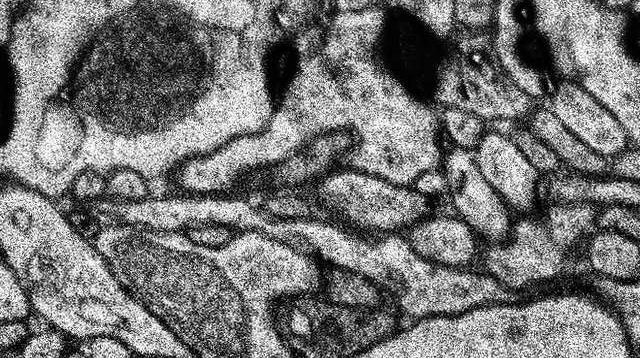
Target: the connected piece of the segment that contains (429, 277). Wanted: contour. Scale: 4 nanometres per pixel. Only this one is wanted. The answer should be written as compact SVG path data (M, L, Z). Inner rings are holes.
M182 192L176 196L155 196L149 194L142 200L118 200L103 196L87 205L90 216L94 217L97 227L102 226L136 226L144 230L181 233L187 231L192 226L210 223L220 224L228 227L233 232L245 230L246 232L262 232L276 240L293 243L311 252L321 263L337 270L349 270L358 272L359 275L366 276L375 286L380 287L385 295L388 294L396 301L395 309L408 317L408 320L419 320L421 318L433 318L434 316L458 316L462 312L470 312L474 308L483 306L493 306L499 302L509 301L510 290L503 286L494 276L490 276L484 269L469 268L468 266L439 266L426 256L418 256L410 244L410 240L400 232L384 232L379 236L369 236L367 233L355 234L352 230L347 230L344 226L339 226L336 222L327 222L324 218L311 216L306 219L280 219L275 218L270 212L264 209L263 205L255 204L248 198L243 198L237 192L223 194L189 195Z

